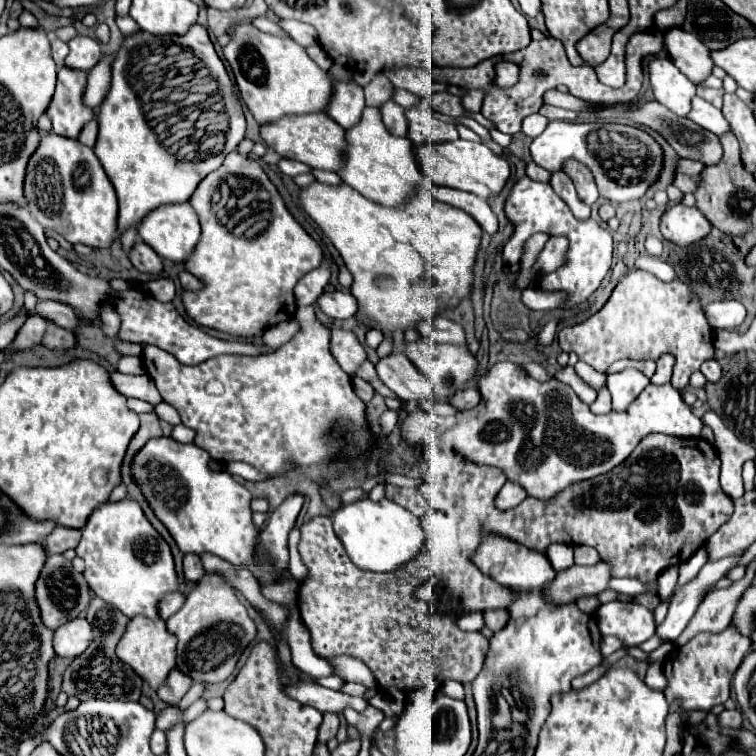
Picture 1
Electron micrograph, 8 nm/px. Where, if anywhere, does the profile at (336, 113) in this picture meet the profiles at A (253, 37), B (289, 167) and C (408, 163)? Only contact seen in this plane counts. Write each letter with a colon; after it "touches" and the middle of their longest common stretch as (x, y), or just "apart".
A: touches (330, 95)
B: apart
C: touches (358, 119)

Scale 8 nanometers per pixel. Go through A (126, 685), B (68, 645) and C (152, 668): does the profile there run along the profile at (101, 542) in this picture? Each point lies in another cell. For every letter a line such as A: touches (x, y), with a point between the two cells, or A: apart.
A: touches (111, 605)
B: apart
C: touches (145, 616)

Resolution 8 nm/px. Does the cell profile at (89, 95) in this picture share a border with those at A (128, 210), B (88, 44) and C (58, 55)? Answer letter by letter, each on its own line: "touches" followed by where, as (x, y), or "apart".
A: touches (109, 86)
B: touches (95, 64)
C: apart

